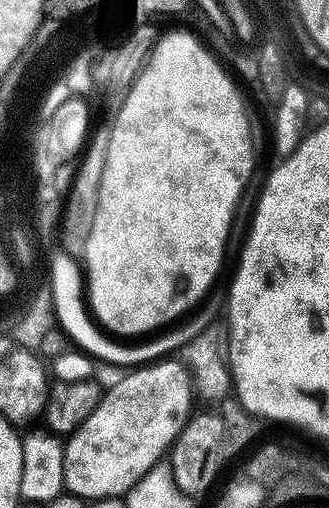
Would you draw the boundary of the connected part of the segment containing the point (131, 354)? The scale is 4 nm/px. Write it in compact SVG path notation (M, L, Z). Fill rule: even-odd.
M63 244L62 252L59 256L55 257L55 283L58 284L55 289L55 314L57 317L58 327L68 334L70 339L74 341L76 345L82 351L86 352L88 356L96 360L108 360L111 363L119 363L128 366L143 366L148 362L158 361L160 358L166 357L168 354L174 353L176 350L182 348L184 344L190 342L191 339L197 334L201 334L208 324L212 323L216 319L215 317L215 303L220 303L221 293L228 287L229 280L226 275L220 274L217 278L213 278L209 286L209 290L202 296L202 298L196 301L195 304L187 306L185 310L181 310L179 316L173 316L177 320L171 320L169 324L185 324L185 328L173 332L171 336L163 338L163 340L157 340L149 346L141 346L141 348L123 348L123 346L115 346L111 344L109 340L105 340L85 318L83 310L81 310L81 304L77 300L77 290L79 290L79 284L77 284L77 272L81 270L81 258L77 258L77 254L73 254L74 248L71 245ZM219 291L220 296L219 296ZM187 320L193 320L191 324ZM173 351L173 352L171 352Z

